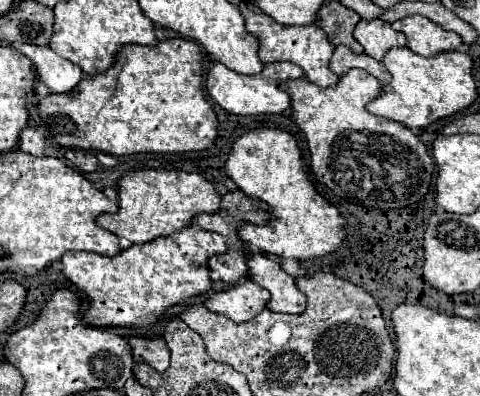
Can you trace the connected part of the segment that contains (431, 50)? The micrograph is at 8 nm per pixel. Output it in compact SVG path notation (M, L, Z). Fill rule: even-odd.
M407 16L391 24L393 30L407 36L407 46L421 56L437 56L441 52L457 50L463 42L455 32L441 28L425 16Z

